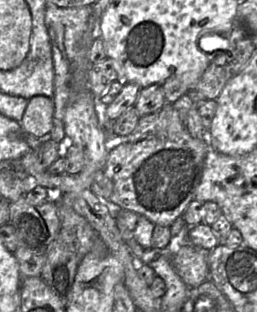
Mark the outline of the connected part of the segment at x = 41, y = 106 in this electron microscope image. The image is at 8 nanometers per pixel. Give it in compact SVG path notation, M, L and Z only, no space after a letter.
M37 95L28 99L20 122L24 132L37 138L49 138L54 118L54 101L51 97Z

